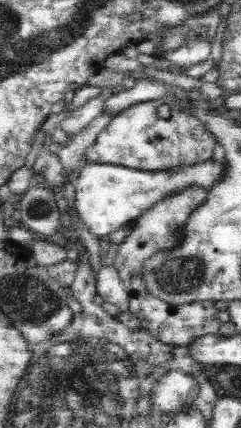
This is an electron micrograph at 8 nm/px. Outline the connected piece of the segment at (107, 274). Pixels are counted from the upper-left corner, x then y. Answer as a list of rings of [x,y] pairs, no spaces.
[[[113,265],[101,267],[96,272],[95,293],[101,295],[104,302],[116,305],[121,312],[129,311],[128,292]]]

